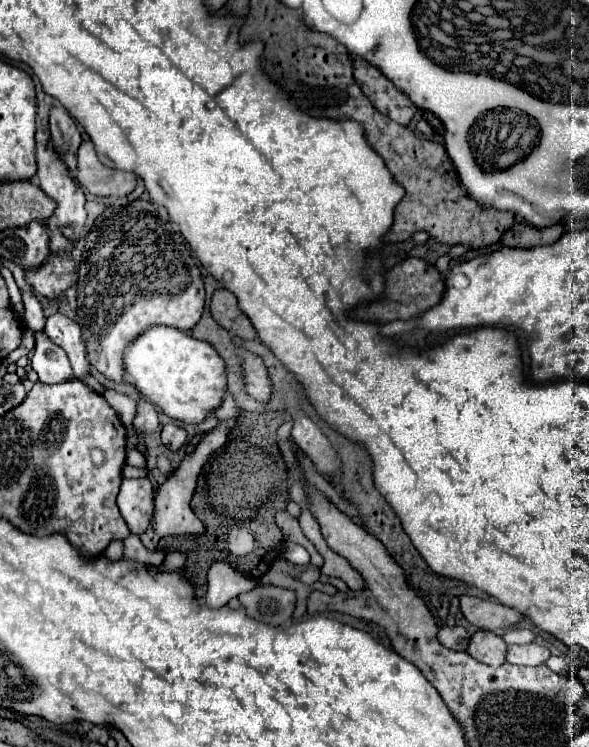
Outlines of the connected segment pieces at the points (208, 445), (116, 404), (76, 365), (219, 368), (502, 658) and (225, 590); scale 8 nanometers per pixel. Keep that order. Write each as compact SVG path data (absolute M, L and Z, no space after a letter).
M226 394L222 398L222 404L214 410L214 416L218 416L220 424L210 432L206 434L206 438L198 444L198 448L194 450L194 454L186 456L182 460L182 464L176 468L176 472L156 490L154 494L154 516L152 516L152 528L154 532L164 538L164 536L170 536L170 534L200 534L204 532L204 526L202 522L194 516L194 512L190 510L190 498L192 498L192 492L194 492L194 486L196 486L196 478L198 478L198 472L202 468L202 464L206 462L206 458L218 450L224 442L226 442L226 436L228 436L228 430L230 426L234 424L238 412L236 412L236 404L232 400L230 394Z
M106 390L106 392L104 392L104 398L106 398L108 404L116 410L118 418L122 420L122 424L124 424L126 428L130 428L134 416L136 416L136 408L138 408L136 400L130 398L128 394L120 394L120 392L116 392L116 390Z
M56 312L56 314L48 316L44 332L52 342L60 344L60 348L68 354L76 378L84 378L90 374L86 344L82 338L82 328L74 320Z
M152 326L138 334L124 348L124 370L134 380L136 390L158 406L170 418L182 422L202 422L212 412L226 392L224 360L216 350L202 340L188 336L188 332L170 326Z
M478 630L470 638L470 646L468 646L470 656L490 666L502 666L506 662L506 650L508 644L502 640L502 636L486 630Z
M210 566L208 570L208 592L204 596L208 608L222 608L232 598L242 592L248 592L254 584L248 584L248 578L236 572L230 566Z

